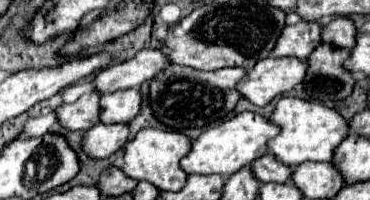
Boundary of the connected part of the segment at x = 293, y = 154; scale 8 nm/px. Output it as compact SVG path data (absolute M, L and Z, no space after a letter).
M284 96L278 100L278 104L268 120L280 128L278 136L270 138L268 152L286 166L298 166L308 160L328 162L334 154L334 148L344 140L344 136L350 130L348 120L344 120L336 110L316 104L316 102L290 98L290 96Z

